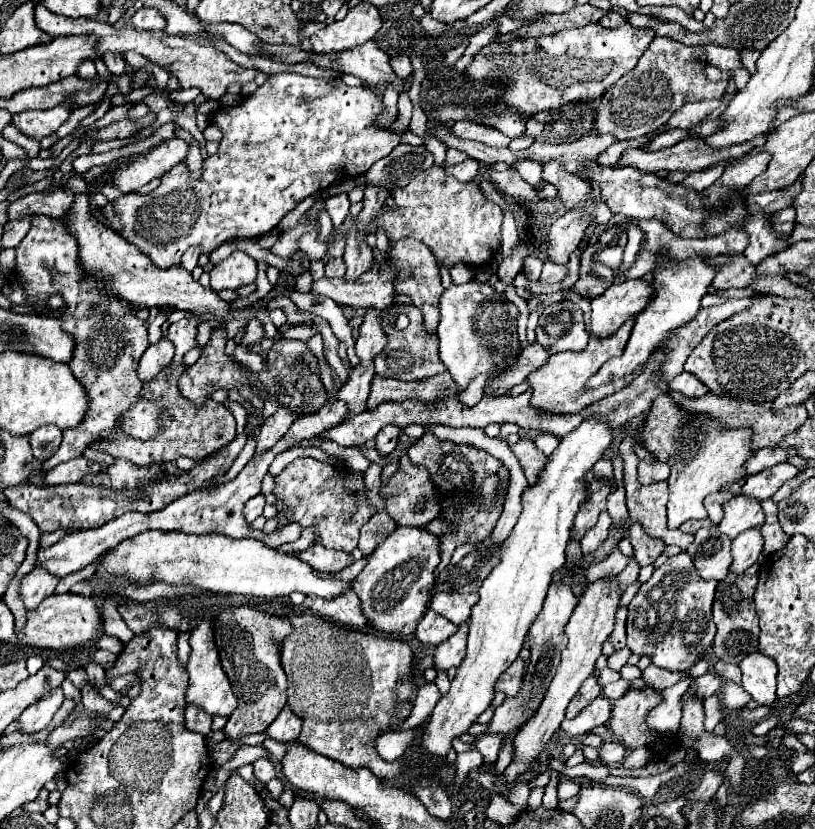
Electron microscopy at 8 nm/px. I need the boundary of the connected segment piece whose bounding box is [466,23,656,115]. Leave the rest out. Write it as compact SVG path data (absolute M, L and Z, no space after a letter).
M590 23L580 29L566 29L540 39L510 41L510 45L490 43L474 57L466 73L470 73L474 81L506 81L510 89L502 93L502 101L524 115L556 111L566 103L594 101L602 97L610 85L634 69L654 37L654 29L632 27L630 23L614 29Z

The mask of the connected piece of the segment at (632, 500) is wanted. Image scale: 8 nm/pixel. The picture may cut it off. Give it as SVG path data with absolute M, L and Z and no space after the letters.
M642 413L642 415L638 415L638 417L630 419L630 421L626 421L626 423L622 425L622 429L624 429L624 439L622 439L620 447L618 447L618 451L620 451L622 459L624 459L624 489L626 489L626 505L628 505L628 511L630 511L630 519L632 519L632 521L638 521L638 523L642 525L642 529L644 529L650 537L658 537L658 539L662 539L666 545L678 545L682 551L686 551L694 537L688 535L688 533L682 533L682 531L678 531L678 529L668 529L668 525L666 525L668 485L666 485L666 483L642 485L642 483L638 481L638 463L640 463L640 459L638 459L638 455L636 455L636 451L634 451L634 441L642 443L642 439L640 439L640 429L644 427L644 421L646 421L646 413Z

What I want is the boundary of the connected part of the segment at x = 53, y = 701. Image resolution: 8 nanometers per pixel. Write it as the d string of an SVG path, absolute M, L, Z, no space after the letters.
M54 687L46 693L46 697L40 697L36 703L32 703L28 709L24 709L24 713L18 717L20 723L20 731L22 733L38 733L42 731L50 719L54 717L54 713L60 709L64 701L64 693L60 687Z

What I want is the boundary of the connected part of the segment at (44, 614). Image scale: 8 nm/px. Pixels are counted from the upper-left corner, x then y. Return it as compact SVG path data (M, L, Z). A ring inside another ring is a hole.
M62 593L62 595L50 595L46 597L36 609L26 609L26 625L22 631L16 631L18 643L32 645L32 647L46 647L46 649L64 649L64 647L80 647L88 643L98 627L100 627L100 615L96 611L94 599L82 597L76 593Z

